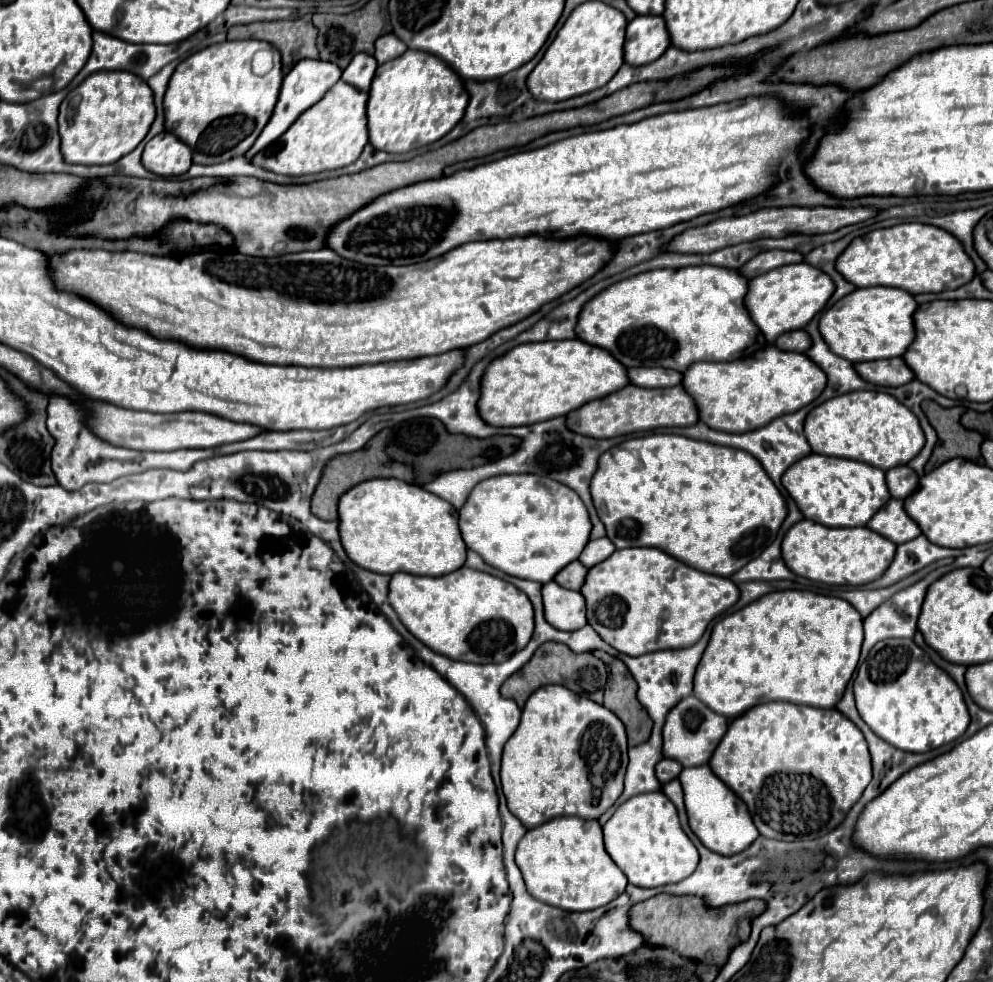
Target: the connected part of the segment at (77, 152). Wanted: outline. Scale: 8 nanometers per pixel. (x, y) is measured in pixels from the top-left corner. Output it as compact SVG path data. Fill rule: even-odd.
M97 71L75 87L59 109L61 153L67 163L109 165L131 153L155 119L153 91L139 75L127 71Z

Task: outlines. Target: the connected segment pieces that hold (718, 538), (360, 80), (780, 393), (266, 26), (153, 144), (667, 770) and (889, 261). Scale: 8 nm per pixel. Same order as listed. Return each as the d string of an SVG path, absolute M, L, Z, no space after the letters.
M655 433L615 445L599 457L599 469L591 479L589 491L607 537L617 549L655 547L693 569L711 575L715 573L719 577L731 577L749 563L749 559L761 555L761 551L773 543L783 519L787 517L781 493L753 455L683 435Z
M357 53L353 57L353 61L349 63L349 67L343 71L343 81L361 89L361 91L369 91L369 85L373 81L375 75L375 57L367 55L367 53Z
M775 345L731 363L693 363L681 381L697 403L699 421L725 433L753 431L779 415L799 411L821 395L825 383L825 373L807 355L781 351Z
M311 15L293 21L237 25L227 31L227 39L263 39L275 45L283 57L283 73L289 73L301 59L319 59L313 35L317 35L317 29L311 23Z
M163 131L147 141L141 163L147 171L161 177L183 175L191 167L191 149L173 133Z
M661 759L659 763L657 763L657 779L661 781L661 783L667 783L667 781L671 781L671 779L675 779L679 773L681 773L681 763L677 763L677 761L673 761L673 759Z
M901 223L853 239L837 257L835 267L855 287L887 285L911 295L957 289L975 277L975 265L963 251L961 243L945 229L923 223Z

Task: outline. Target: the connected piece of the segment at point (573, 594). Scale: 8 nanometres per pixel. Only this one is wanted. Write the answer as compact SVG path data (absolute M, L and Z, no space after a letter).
M549 581L541 589L545 619L559 631L575 631L587 625L585 599L579 591L565 589L555 581Z

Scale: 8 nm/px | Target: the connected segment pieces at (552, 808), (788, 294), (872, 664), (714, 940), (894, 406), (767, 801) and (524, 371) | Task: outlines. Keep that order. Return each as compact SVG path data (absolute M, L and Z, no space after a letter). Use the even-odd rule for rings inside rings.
M545 685L525 703L521 723L509 737L501 761L501 789L509 811L525 823L527 829L561 817L575 815L581 819L599 819L623 793L623 775L627 767L625 727L603 705L569 691L563 685Z
M797 263L777 267L765 275L751 279L743 303L753 323L763 331L767 343L775 343L781 333L803 329L825 307L831 293L833 281L823 271L807 263Z
M885 639L859 665L853 681L861 719L893 747L923 753L959 739L969 727L969 711L959 685L937 667L913 639Z
M659 893L643 903L637 903L631 909L631 927L639 931L647 943L673 947L683 957L691 957L699 961L713 959L717 965L725 965L731 949L749 937L751 921L759 917L765 909L767 909L767 903L761 899L749 899L737 905L711 909L697 895ZM739 935L743 937L741 941L739 941Z
M851 391L813 407L805 419L805 437L813 453L865 461L883 471L907 465L925 445L917 417L895 397L881 391Z
M787 701L751 707L733 719L709 767L745 801L759 833L779 841L805 841L833 831L871 781L865 737L845 715Z
M581 339L567 341L543 341L543 343L523 343L509 349L505 355L493 359L481 377L481 397L477 401L479 417L493 427L517 427L517 425L533 425L539 421L547 421L553 417L567 415L569 411L593 401L601 399L629 383L627 369L613 359L613 355L601 347L593 347L583 343Z

